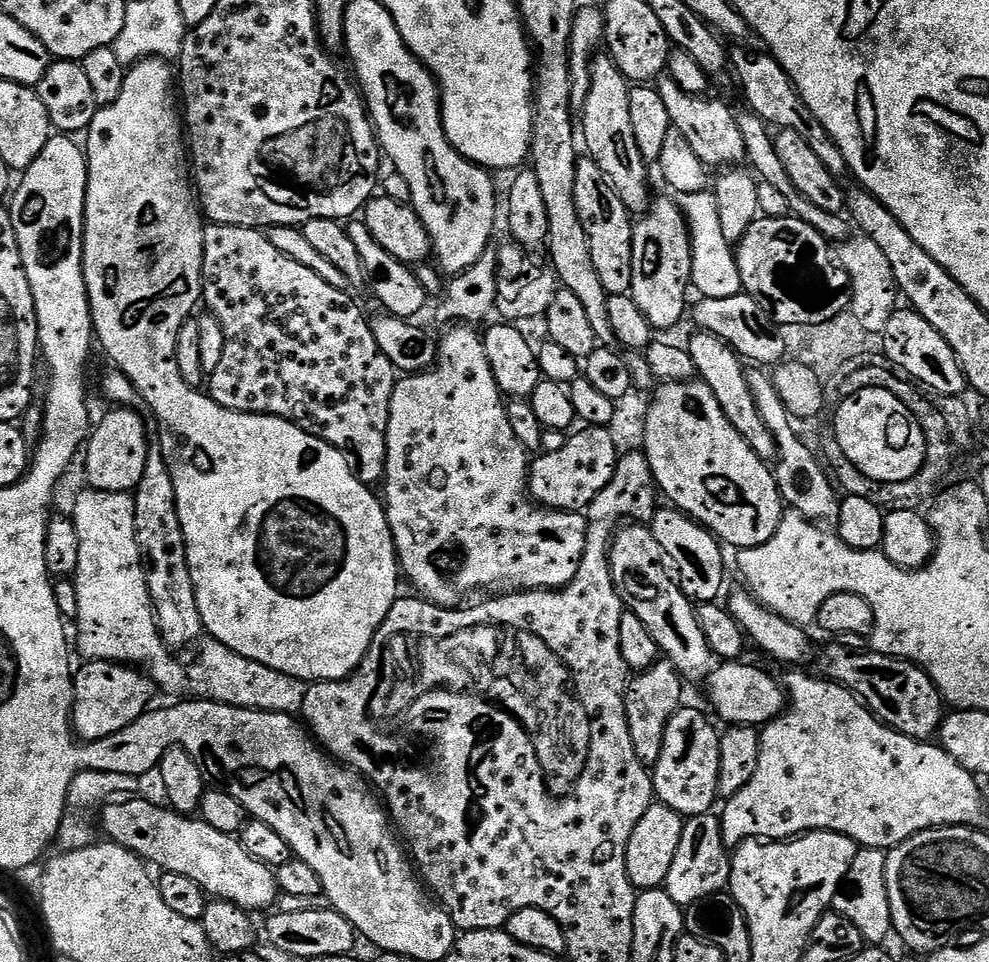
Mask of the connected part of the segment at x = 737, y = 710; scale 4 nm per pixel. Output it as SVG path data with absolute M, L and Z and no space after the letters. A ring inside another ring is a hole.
M720 662L706 677L708 700L712 708L725 721L725 725L751 724L763 726L779 716L786 707L786 692L779 679L745 662Z

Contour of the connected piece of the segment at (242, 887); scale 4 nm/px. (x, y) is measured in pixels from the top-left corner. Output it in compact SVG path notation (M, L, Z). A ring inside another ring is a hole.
M124 798L119 801L121 804L108 802L103 805L98 824L101 829L104 827L108 835L105 837L111 843L129 848L149 865L157 864L160 872L186 874L186 878L198 882L209 897L237 904L250 914L273 907L271 904L278 897L275 871L258 862L258 858L250 858L236 836L214 830L205 820L173 812L163 803L151 804L138 799Z

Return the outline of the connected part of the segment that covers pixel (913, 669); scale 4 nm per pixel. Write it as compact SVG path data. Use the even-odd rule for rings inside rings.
M832 642L820 656L821 677L851 690L857 698L864 701L864 707L873 716L895 732L901 732L915 740L927 741L931 741L939 733L942 719L940 691L919 666L908 660L896 660L879 650L856 653L848 648L839 648L836 644L839 643Z

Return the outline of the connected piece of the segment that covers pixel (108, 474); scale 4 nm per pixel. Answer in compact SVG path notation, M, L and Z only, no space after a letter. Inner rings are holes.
M123 406L113 407L100 420L100 425L91 429L82 452L87 483L103 492L131 493L142 482L142 474L148 461L150 433L144 429L144 420L139 411Z

